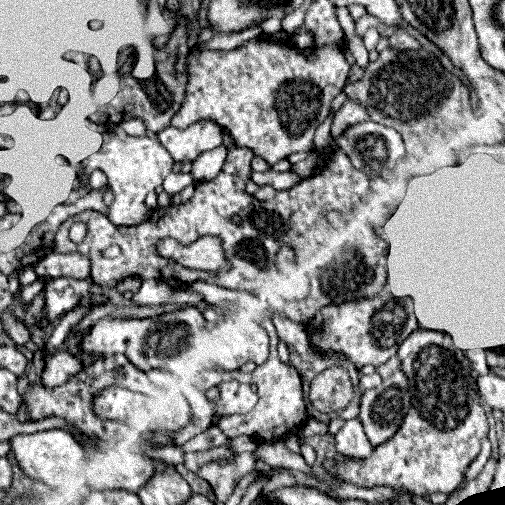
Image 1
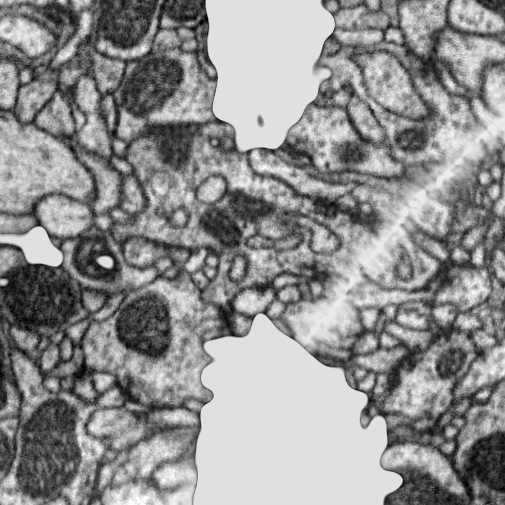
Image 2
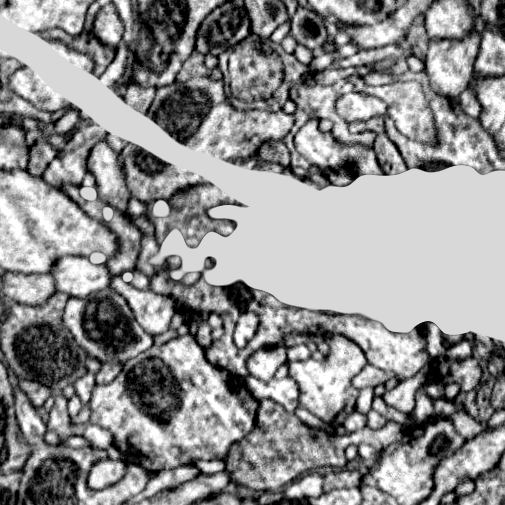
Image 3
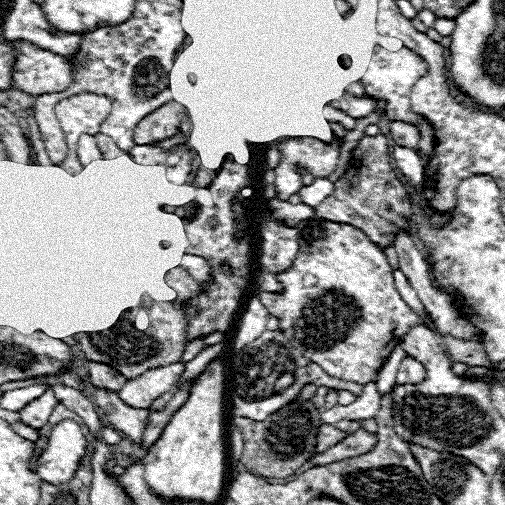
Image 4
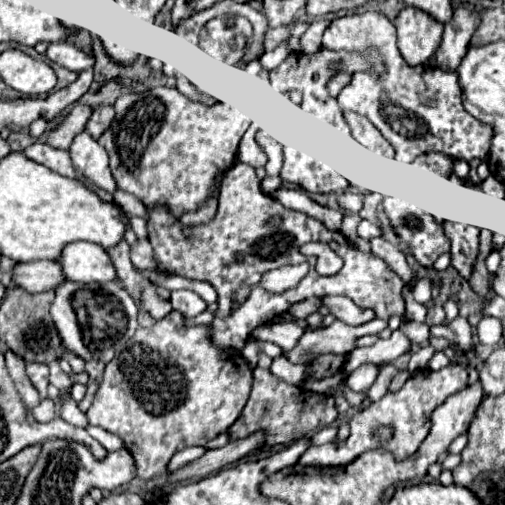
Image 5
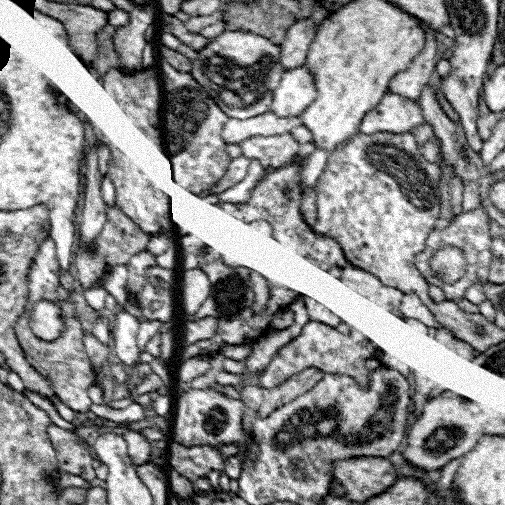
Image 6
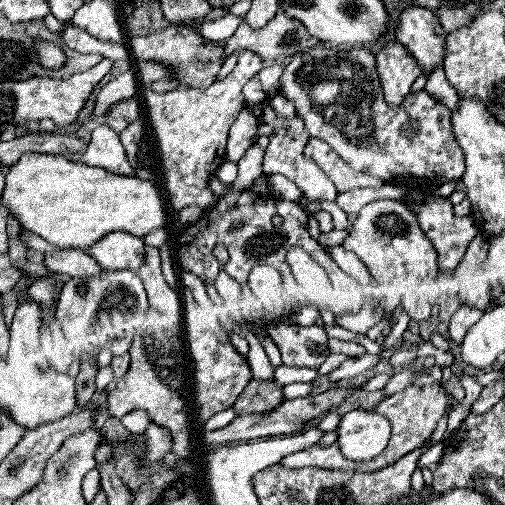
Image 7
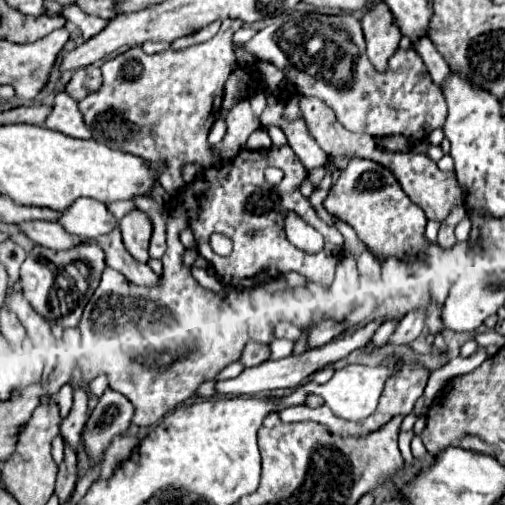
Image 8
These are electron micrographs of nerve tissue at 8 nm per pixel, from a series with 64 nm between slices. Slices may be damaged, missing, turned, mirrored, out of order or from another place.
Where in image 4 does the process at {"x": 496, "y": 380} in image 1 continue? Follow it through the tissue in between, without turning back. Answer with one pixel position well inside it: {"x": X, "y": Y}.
{"x": 37, "y": 413}

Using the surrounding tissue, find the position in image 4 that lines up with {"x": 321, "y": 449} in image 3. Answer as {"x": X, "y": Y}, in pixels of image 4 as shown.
{"x": 371, "y": 155}

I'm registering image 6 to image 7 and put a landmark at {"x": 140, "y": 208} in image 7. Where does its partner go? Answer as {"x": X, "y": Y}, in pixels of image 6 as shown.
{"x": 327, "y": 129}

